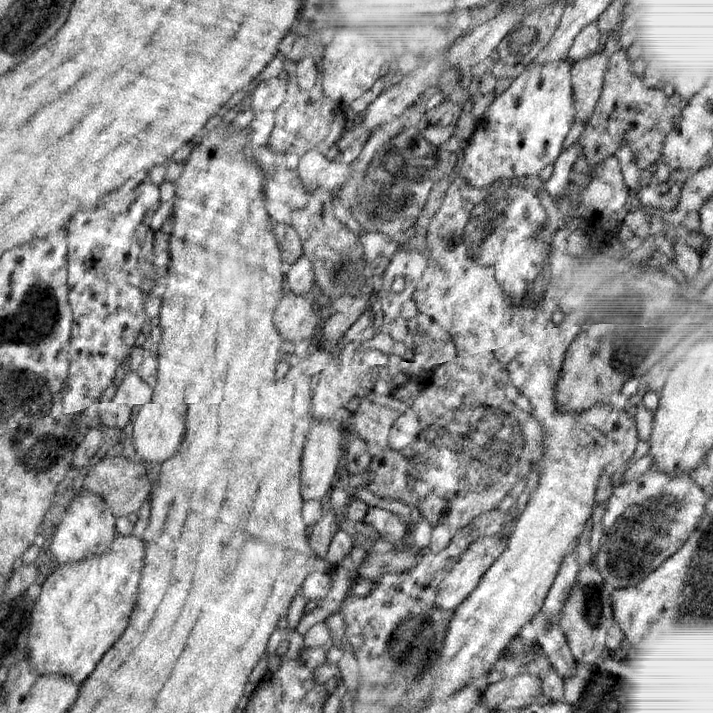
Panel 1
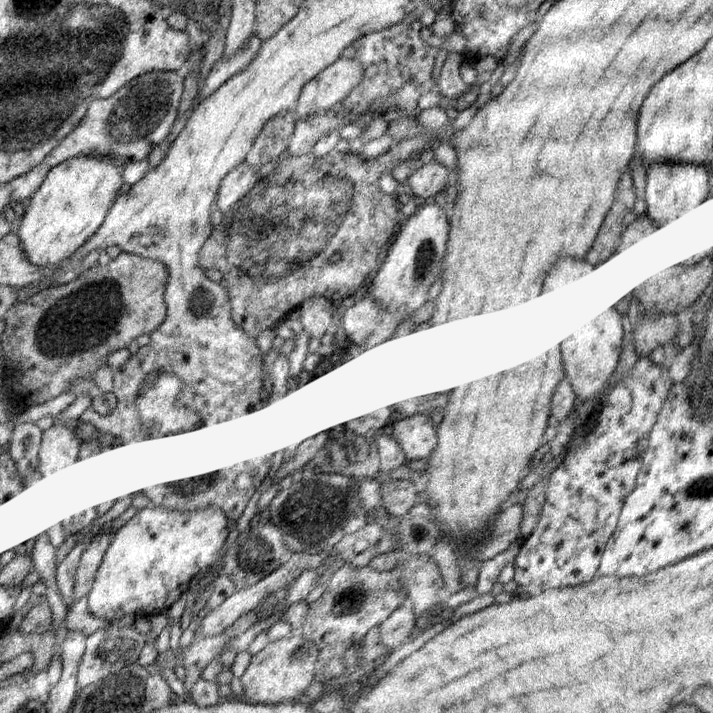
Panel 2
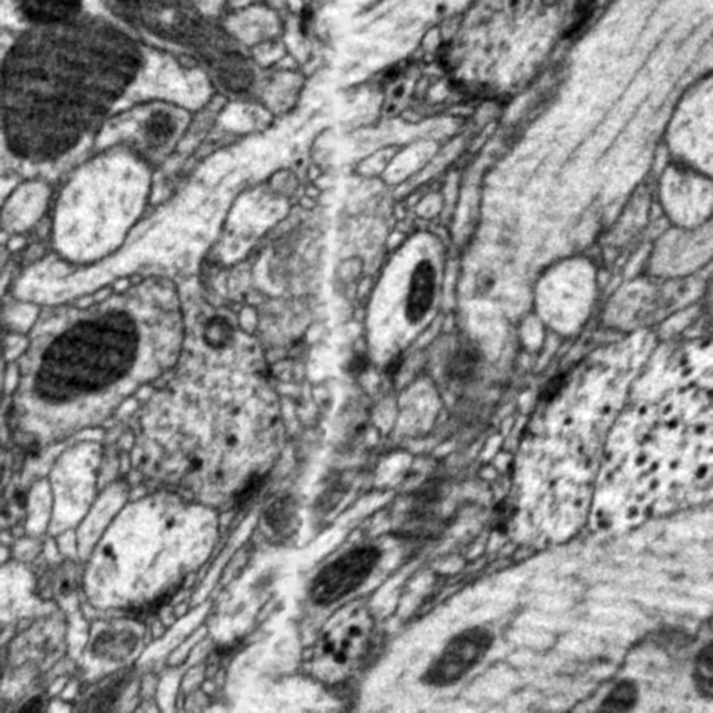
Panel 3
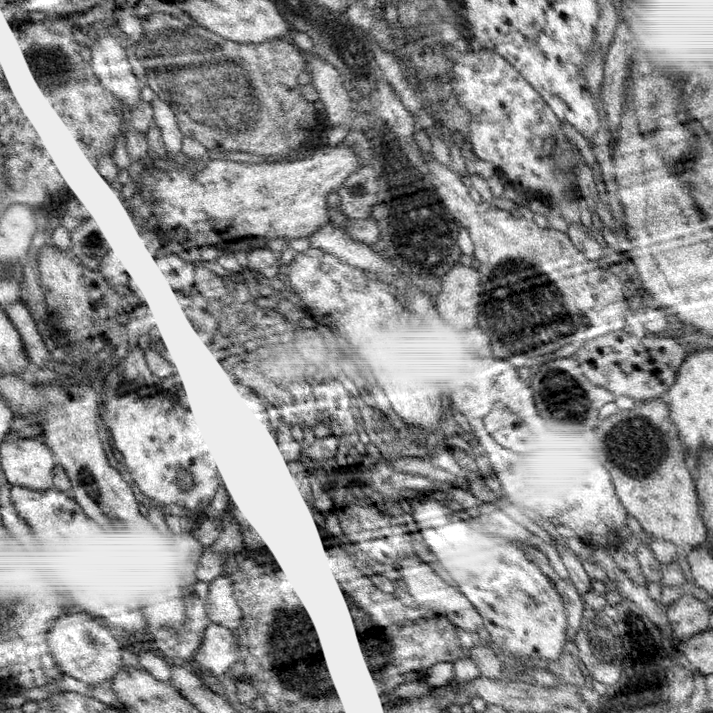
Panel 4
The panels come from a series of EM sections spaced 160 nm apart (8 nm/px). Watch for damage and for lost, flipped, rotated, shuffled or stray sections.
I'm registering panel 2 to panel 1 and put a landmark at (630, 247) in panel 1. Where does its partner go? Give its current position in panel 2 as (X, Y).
(43, 384)

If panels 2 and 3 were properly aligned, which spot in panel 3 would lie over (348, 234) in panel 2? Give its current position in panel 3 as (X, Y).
(352, 249)

